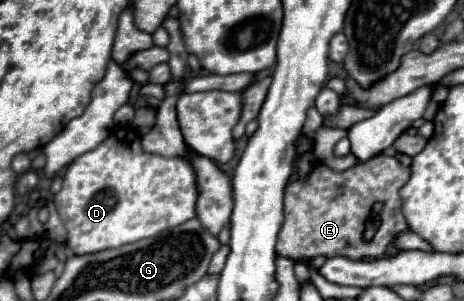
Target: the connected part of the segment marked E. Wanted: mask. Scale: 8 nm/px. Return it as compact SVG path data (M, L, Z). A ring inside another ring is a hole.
M377 155L373 159L369 159L367 163L361 165L353 165L347 171L333 171L323 163L317 163L313 167L313 171L309 173L309 177L305 181L291 181L285 189L285 223L279 231L279 239L277 239L277 255L289 257L293 261L297 259L313 259L319 255L325 257L333 257L333 255L343 255L349 259L363 259L363 257L381 257L387 249L387 245L395 239L395 235L399 233L409 233L409 225L401 213L401 197L399 197L399 189L409 181L411 177L411 169L403 167L399 163L399 159L395 157L387 157L387 155ZM381 201L383 203L383 211L381 211L381 227L377 231L377 235L373 237L371 243L363 241L363 223L365 217L371 209L373 203Z

